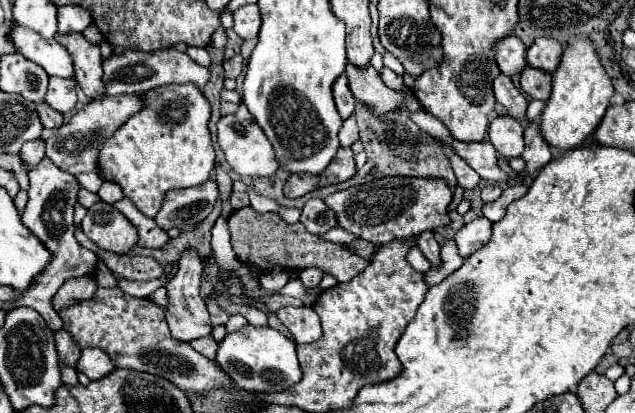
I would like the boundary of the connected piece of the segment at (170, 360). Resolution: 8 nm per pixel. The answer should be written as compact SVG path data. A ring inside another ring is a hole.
M98 287L94 297L84 299L82 303L74 303L70 307L62 307L58 315L64 321L62 329L68 331L80 347L102 349L110 357L114 367L144 371L168 379L188 395L204 395L214 389L230 391L234 385L230 375L226 375L216 365L216 361L206 359L204 355L196 353L190 343L178 341L170 335L166 323L166 309L156 305L148 297L132 297L118 287Z

